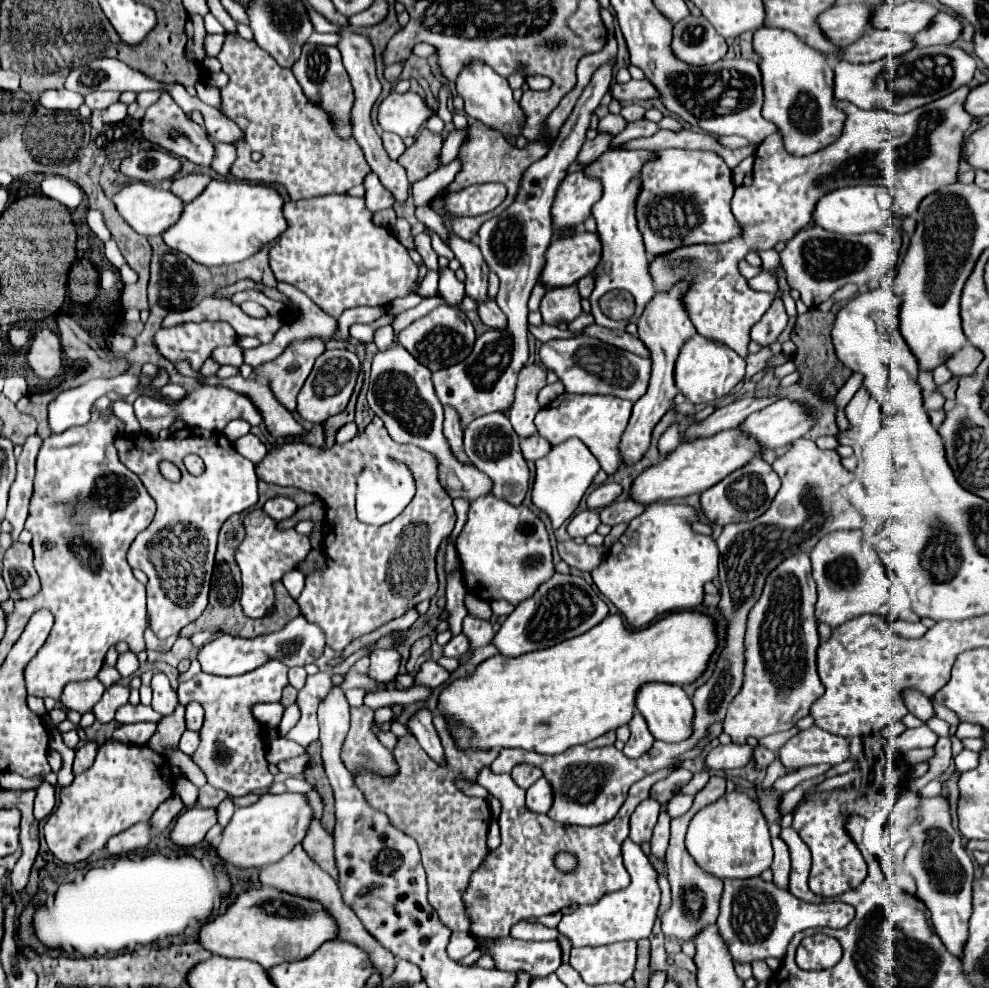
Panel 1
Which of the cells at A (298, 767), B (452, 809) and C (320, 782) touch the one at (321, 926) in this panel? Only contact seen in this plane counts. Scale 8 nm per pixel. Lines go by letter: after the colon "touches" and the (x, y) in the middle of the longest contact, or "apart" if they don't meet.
A: apart
B: apart
C: apart

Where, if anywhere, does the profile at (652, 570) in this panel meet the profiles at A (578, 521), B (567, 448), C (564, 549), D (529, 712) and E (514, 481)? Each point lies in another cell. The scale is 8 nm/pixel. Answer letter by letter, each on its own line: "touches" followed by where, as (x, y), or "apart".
A: apart
B: apart
C: touches (602, 560)
D: touches (652, 622)
E: apart

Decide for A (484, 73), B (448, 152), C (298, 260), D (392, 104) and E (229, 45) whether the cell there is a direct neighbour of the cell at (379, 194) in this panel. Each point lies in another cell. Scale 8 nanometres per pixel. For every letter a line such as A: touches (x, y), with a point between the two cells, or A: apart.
A: apart
B: apart
C: touches (366, 205)
D: apart
E: touches (366, 176)

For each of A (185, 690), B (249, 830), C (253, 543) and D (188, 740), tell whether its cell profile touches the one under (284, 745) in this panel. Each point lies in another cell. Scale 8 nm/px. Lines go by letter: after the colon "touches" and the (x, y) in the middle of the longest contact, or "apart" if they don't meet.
A: touches (265, 754)
B: apart
C: apart
D: apart

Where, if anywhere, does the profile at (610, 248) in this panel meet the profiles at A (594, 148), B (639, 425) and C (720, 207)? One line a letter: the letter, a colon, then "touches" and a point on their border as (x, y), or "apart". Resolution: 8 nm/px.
A: touches (596, 159)
B: touches (646, 306)
C: touches (635, 205)

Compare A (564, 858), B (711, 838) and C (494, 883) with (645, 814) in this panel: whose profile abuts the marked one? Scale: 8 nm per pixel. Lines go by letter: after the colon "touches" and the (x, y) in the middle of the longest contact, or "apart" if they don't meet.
A: apart
B: apart
C: touches (632, 814)

